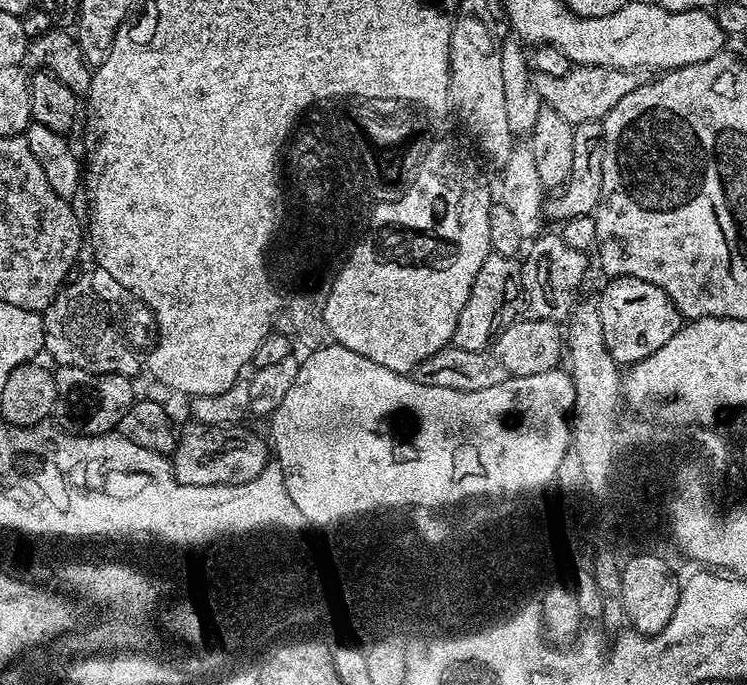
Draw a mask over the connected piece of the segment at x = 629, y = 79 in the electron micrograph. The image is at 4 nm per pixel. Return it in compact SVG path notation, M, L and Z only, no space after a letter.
M578 64L569 67L568 72L561 76L551 76L550 74L533 71L532 88L537 92L541 101L543 101L547 107L553 108L558 114L562 114L562 118L566 122L570 122L575 126L582 122L603 121L604 116L610 114L610 110L614 110L614 106L618 106L618 102L622 102L622 98L626 94L645 87L645 85L649 83L648 76L649 73L644 70L607 68L606 66L598 66L597 64Z

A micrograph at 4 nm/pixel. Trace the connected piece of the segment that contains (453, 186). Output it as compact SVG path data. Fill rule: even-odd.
M459 143L438 146L424 160L416 188L400 204L376 212L372 236L358 245L326 302L326 326L333 341L378 362L378 366L386 366L386 370L411 373L426 358L452 344L458 314L470 298L470 286L474 286L482 262L492 251L490 210L494 192L488 189L479 166L460 147Z

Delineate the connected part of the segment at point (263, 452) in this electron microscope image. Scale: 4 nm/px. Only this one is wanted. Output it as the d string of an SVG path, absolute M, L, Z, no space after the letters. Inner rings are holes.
M188 422L178 432L176 448L170 453L172 472L176 480L190 486L234 484L257 479L269 467L270 448L260 436L247 432L244 426L210 426Z

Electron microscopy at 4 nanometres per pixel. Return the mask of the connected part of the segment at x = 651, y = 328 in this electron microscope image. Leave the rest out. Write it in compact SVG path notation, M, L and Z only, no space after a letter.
M617 276L607 281L604 293L598 299L602 334L606 338L606 350L616 359L617 365L627 366L637 360L646 358L666 344L682 326L682 317L676 303L654 282L646 282L642 278L630 276Z

